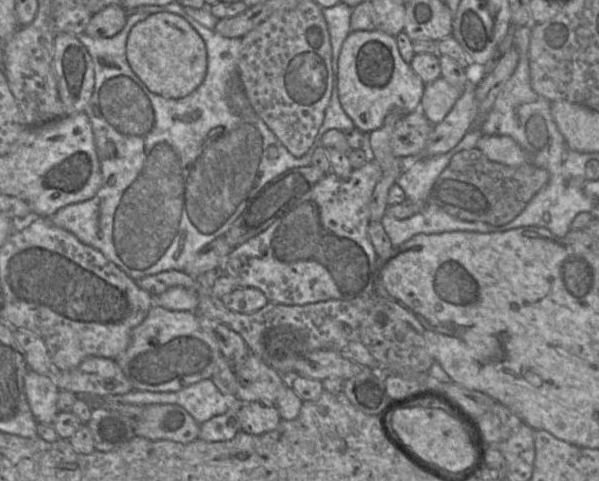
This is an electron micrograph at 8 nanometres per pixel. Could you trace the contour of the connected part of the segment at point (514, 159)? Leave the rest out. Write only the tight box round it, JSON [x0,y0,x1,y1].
[475,135,532,166]

